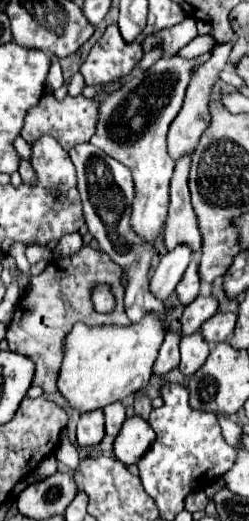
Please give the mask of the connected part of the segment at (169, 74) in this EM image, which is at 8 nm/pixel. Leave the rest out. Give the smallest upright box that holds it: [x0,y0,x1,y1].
[90,55,208,241]

